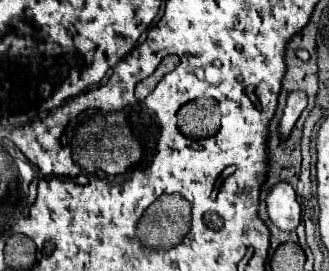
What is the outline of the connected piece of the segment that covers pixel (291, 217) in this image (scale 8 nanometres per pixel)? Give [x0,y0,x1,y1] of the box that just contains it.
[267,182,299,230]

